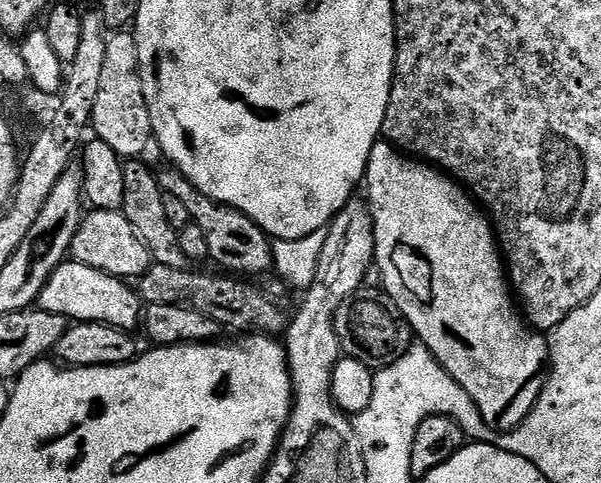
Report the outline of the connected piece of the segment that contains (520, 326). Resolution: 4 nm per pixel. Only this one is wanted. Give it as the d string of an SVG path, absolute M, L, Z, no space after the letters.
M383 139L370 151L367 185L366 204L372 214L376 244L374 265L380 269L384 292L398 303L398 311L412 324L419 344L431 351L470 399L474 399L484 422L497 434L516 429L530 415L544 390L550 368L550 341L528 324L514 300L502 249L485 210L459 181L405 155Z

